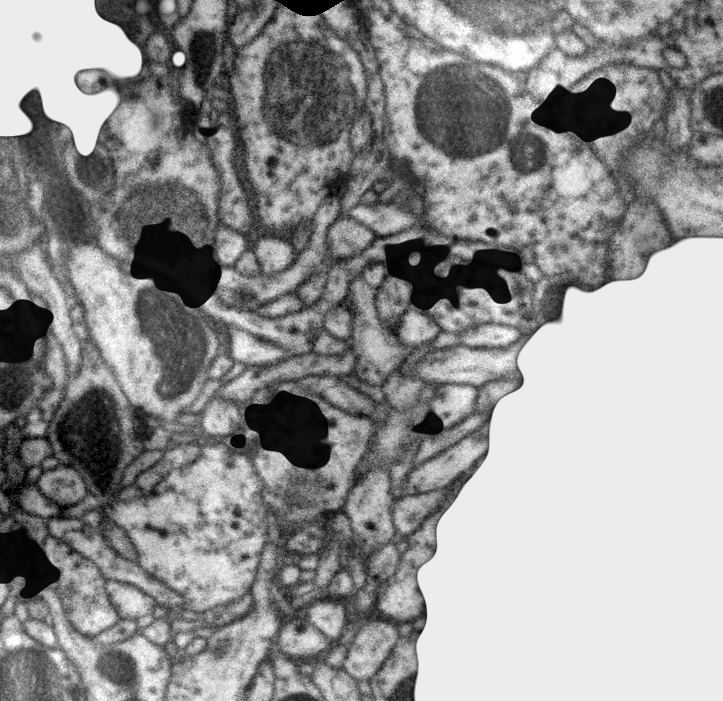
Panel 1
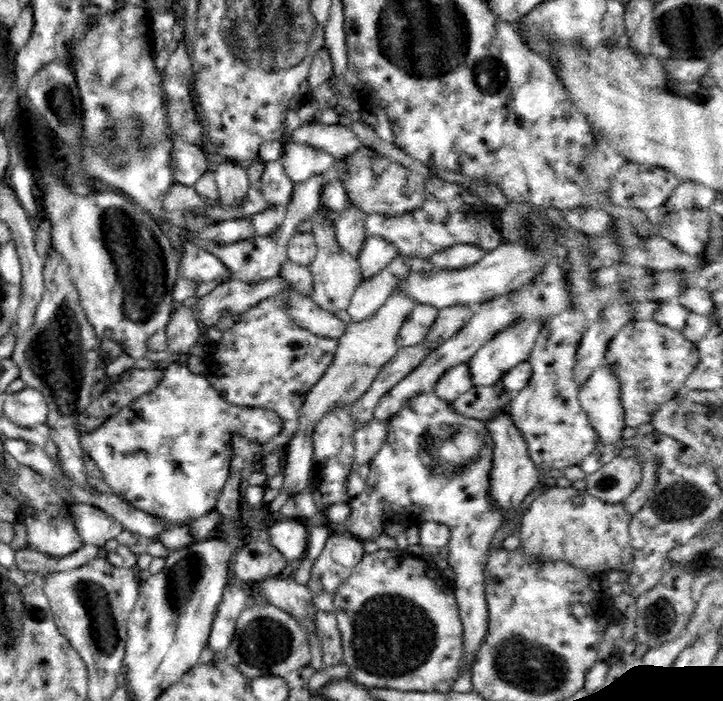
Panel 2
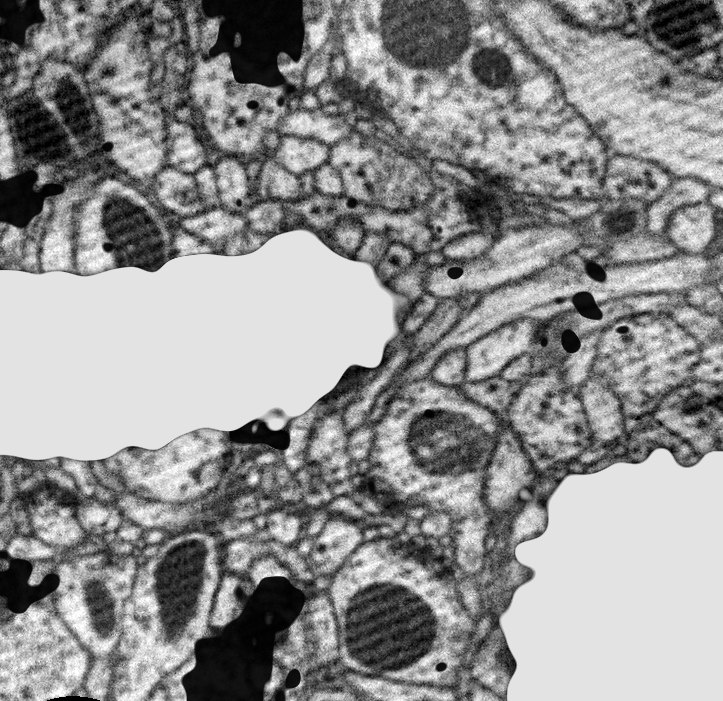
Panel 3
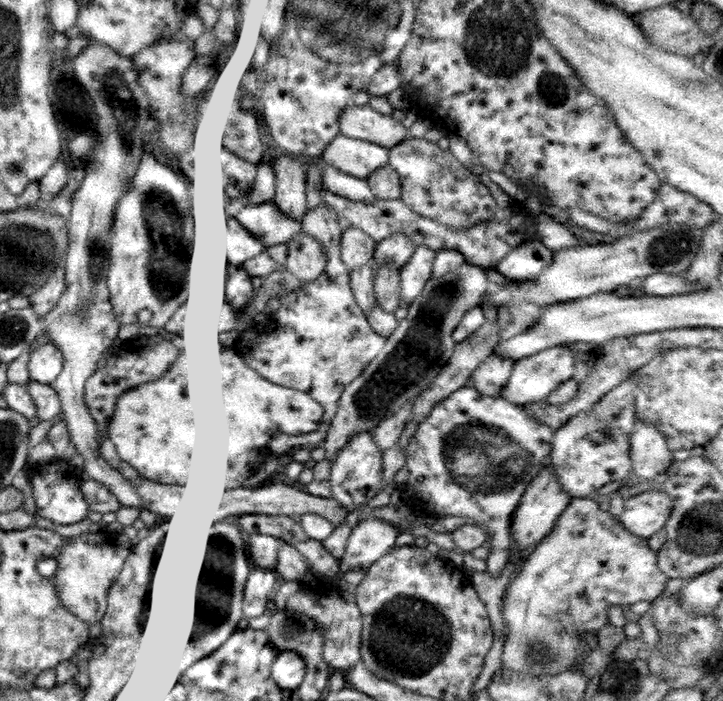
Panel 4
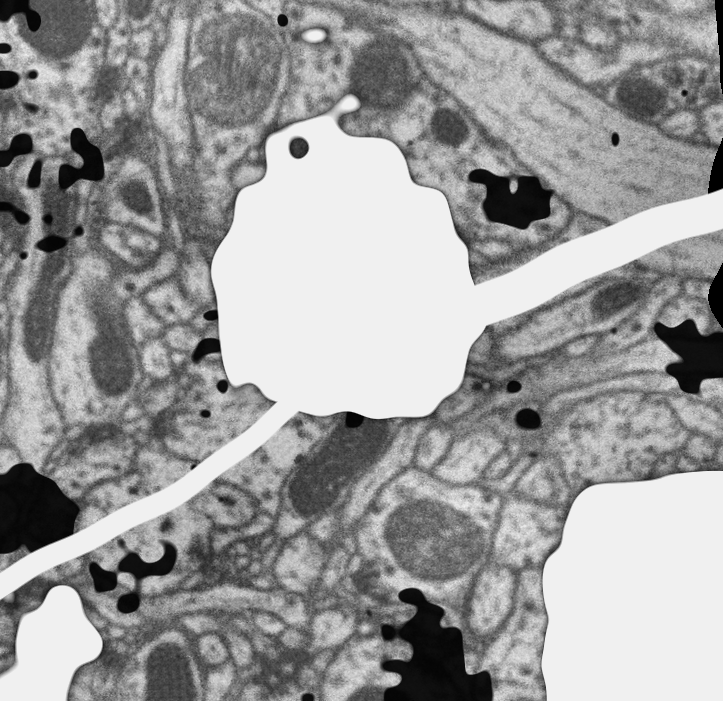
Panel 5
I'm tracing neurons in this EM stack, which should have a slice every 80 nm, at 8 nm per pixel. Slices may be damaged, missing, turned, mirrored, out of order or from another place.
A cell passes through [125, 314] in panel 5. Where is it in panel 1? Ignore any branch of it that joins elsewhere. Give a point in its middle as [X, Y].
[243, 348]

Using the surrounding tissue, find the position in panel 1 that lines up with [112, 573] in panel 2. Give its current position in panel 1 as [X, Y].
[148, 651]

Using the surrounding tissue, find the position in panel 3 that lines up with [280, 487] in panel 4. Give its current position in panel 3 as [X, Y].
[243, 492]

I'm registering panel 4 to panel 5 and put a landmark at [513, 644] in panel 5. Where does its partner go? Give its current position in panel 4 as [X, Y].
[546, 568]

